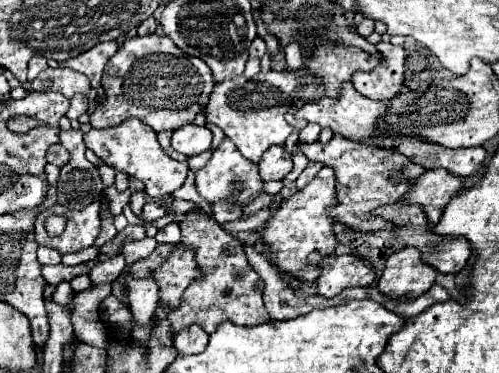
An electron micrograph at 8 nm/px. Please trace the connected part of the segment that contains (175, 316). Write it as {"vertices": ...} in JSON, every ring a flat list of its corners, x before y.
{"vertices":[[202,211,188,213,186,219,180,223,180,229,180,245,158,245,150,257,132,265,134,277,152,277,152,269,164,263,164,259,168,259,168,255,176,247,192,247,196,251,196,261,202,267,204,277,188,285,188,289,182,295,182,305,176,311,168,311,168,321,172,323,174,333,192,323,198,323,200,327,204,327,206,333,212,333,224,319,232,319,236,325,260,325,270,321,270,315,266,313,262,301,264,281,246,261,242,243,234,235,226,233,212,217,208,217]]}

